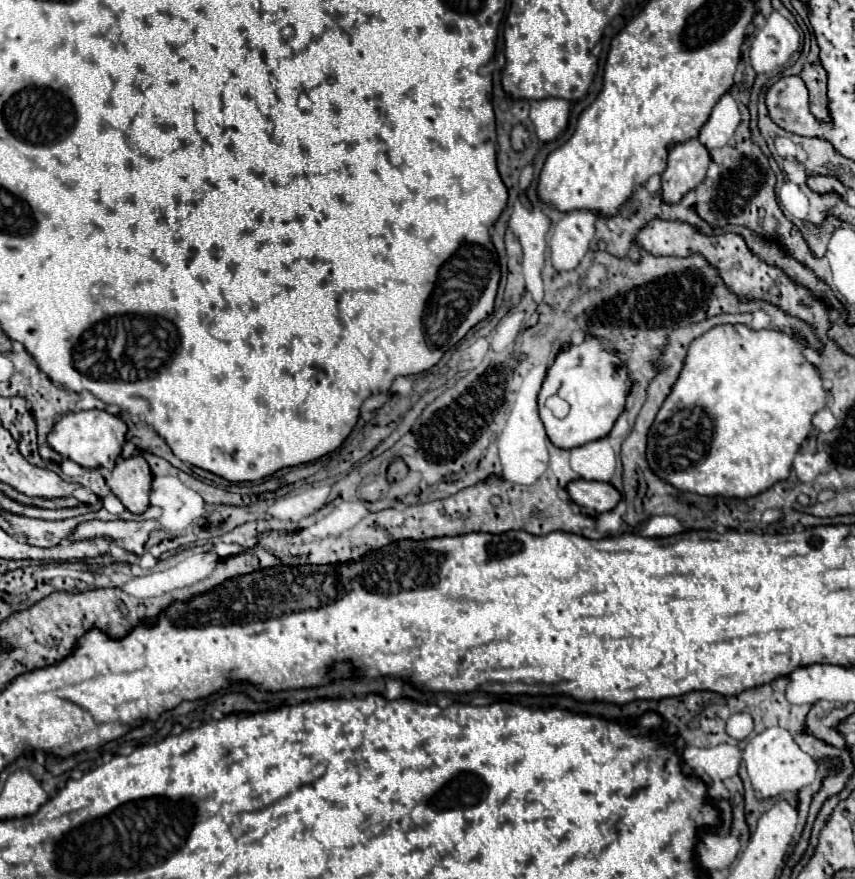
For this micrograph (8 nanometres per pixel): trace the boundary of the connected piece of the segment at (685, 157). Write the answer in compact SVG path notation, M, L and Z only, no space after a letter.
M691 138L687 142L675 144L667 158L667 170L661 174L663 200L679 202L689 190L697 188L705 178L709 162L711 162L711 154L699 142L699 138Z

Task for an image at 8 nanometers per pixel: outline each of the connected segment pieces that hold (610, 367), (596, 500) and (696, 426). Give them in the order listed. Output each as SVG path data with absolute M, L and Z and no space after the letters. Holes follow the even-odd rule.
M595 336L585 338L579 346L571 344L565 352L559 352L551 368L547 370L547 378L539 392L539 416L545 424L551 442L557 448L569 450L605 438L611 432L619 414L625 410L625 402L629 394L627 382L629 382L629 372L625 362L617 356L615 350L605 350L601 340ZM553 394L561 396L571 404L571 412L563 420L557 420L553 412L547 410L545 406L545 400Z
M575 480L567 486L567 492L571 494L571 500L579 506L579 510L587 516L599 516L603 512L609 512L621 500L619 490L607 482Z
M745 324L715 326L709 332L705 332L703 336L695 338L695 342L691 342L691 346L689 346L683 372L681 372L679 380L675 382L671 394L663 402L663 406L661 406L661 410L659 410L651 430L649 430L647 460L649 460L649 466L653 468L653 472L659 478L671 482L677 490L691 490L691 492L697 492L701 496L717 496L719 494L719 496L729 496L729 498L749 498L749 496L755 496L755 494L767 490L769 486L773 486L779 480L787 480L787 476L791 472L793 458L795 458L801 442L813 430L813 422L811 420L813 420L815 412L819 412L821 408L827 406L827 390L823 388L821 374L805 358L803 348L805 348L805 342L799 342L793 334L787 334L783 330L773 330L773 328L753 330L753 328L745 326Z

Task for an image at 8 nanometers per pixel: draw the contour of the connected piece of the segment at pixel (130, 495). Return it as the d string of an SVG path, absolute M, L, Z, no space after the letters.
M143 456L117 460L117 466L113 468L107 484L129 512L143 514L147 510L151 492L151 470Z

